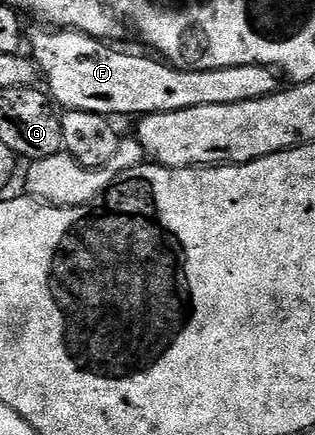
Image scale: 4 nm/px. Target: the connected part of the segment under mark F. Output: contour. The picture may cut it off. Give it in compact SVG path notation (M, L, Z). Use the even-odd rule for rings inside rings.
M38 28L29 31L28 50L35 62L51 99L63 111L79 110L80 112L96 112L107 116L114 114L163 114L164 112L180 112L184 108L204 108L204 104L240 104L244 100L260 99L272 95L280 88L279 75L273 67L260 65L233 66L216 70L178 70L161 59L128 54L116 50L107 41L94 38L90 34L81 34L78 30L61 28Z

